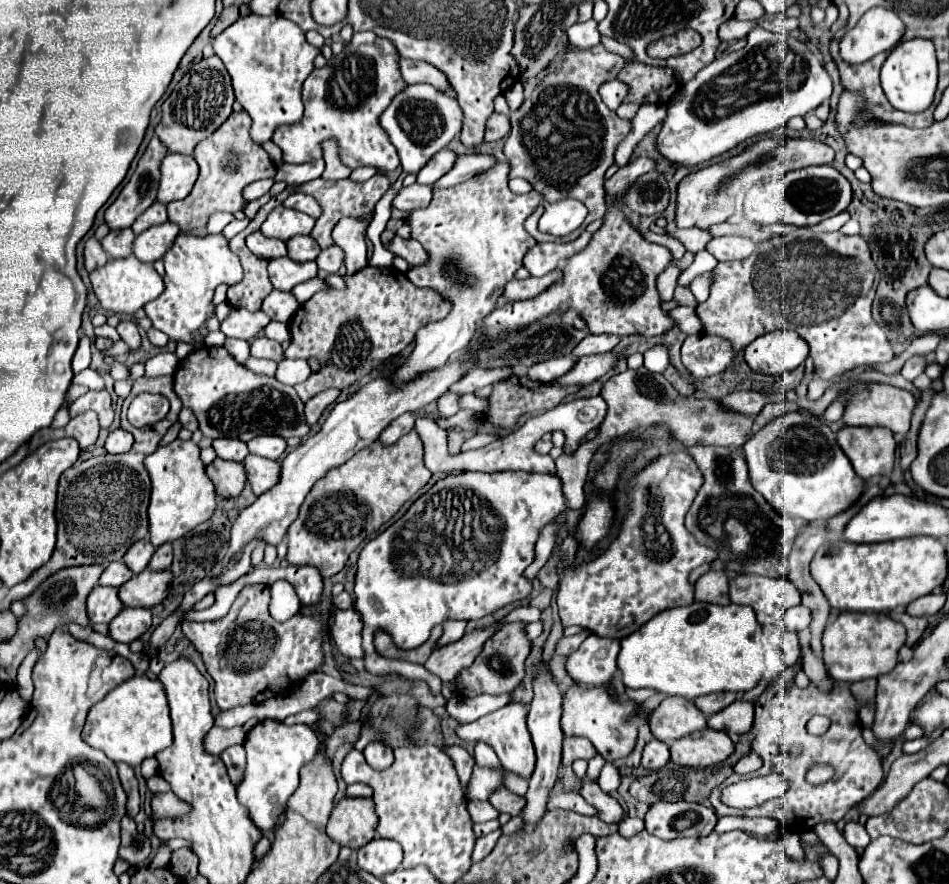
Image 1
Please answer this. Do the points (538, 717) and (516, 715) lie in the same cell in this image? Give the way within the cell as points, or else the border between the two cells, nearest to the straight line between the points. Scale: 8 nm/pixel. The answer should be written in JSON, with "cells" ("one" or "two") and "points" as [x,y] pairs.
{"cells":"two","points":[[528,779],[531,778],[531,774],[534,770],[536,762],[535,747],[532,741],[531,733],[529,732],[527,726],[527,716],[529,707]]}

